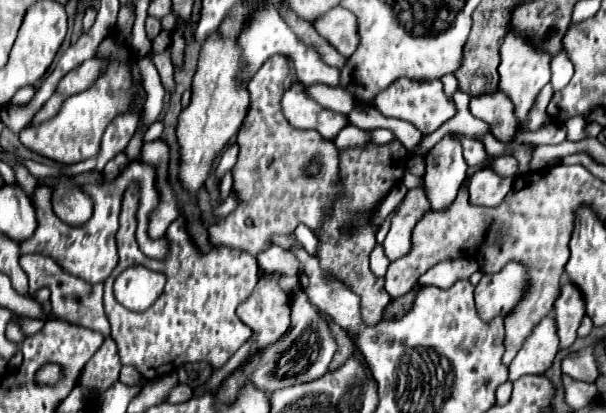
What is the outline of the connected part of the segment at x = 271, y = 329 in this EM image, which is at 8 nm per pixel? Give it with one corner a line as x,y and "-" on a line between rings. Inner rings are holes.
264,273
258,279
258,285
250,293
250,297
244,303
240,303
236,309
236,315
240,317
240,321
252,329
254,345
252,345
246,361
250,361
266,345
278,341
290,327
290,295
278,285
278,277
280,277
280,273

